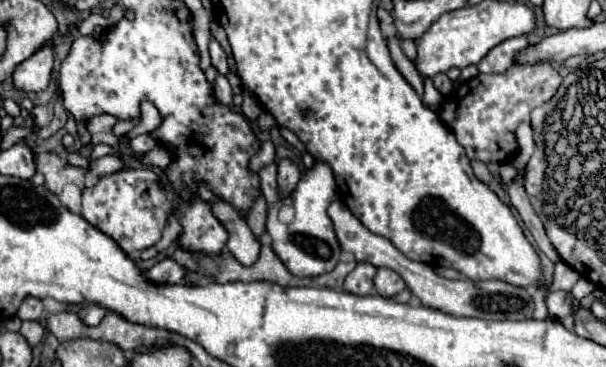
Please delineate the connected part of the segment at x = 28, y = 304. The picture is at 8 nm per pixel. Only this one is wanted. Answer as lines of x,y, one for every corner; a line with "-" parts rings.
27,296
21,302
21,306
17,310
17,316
21,320
39,320
43,316
43,302
39,298
35,298
35,296

